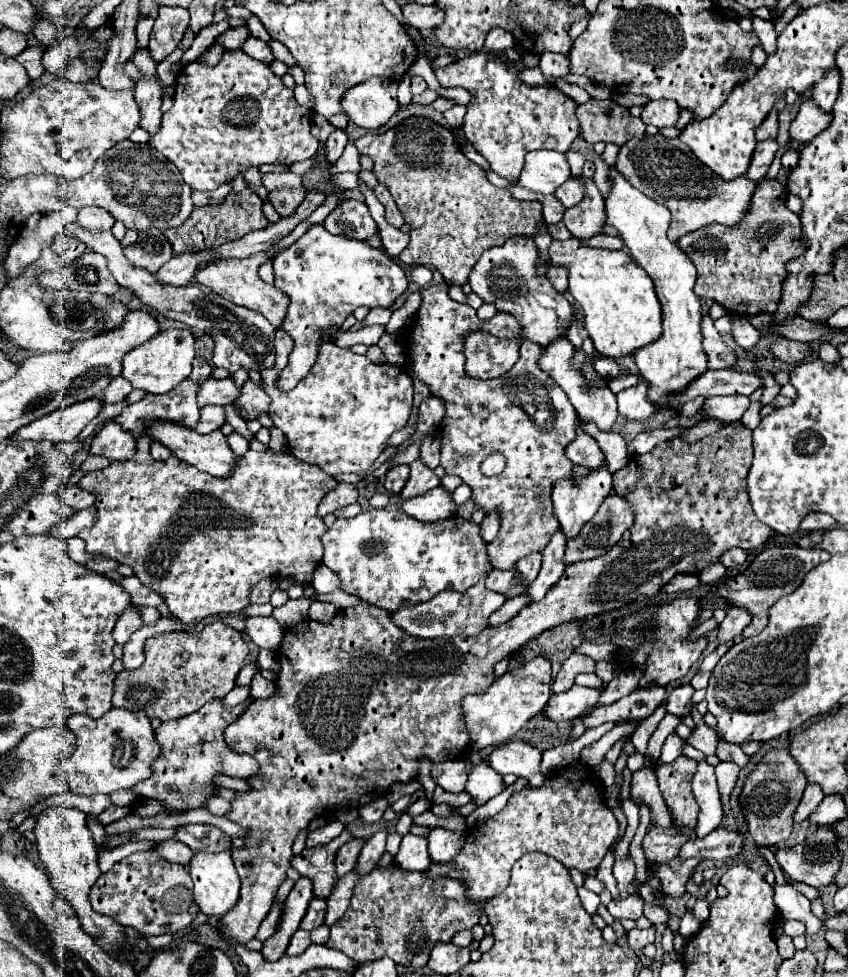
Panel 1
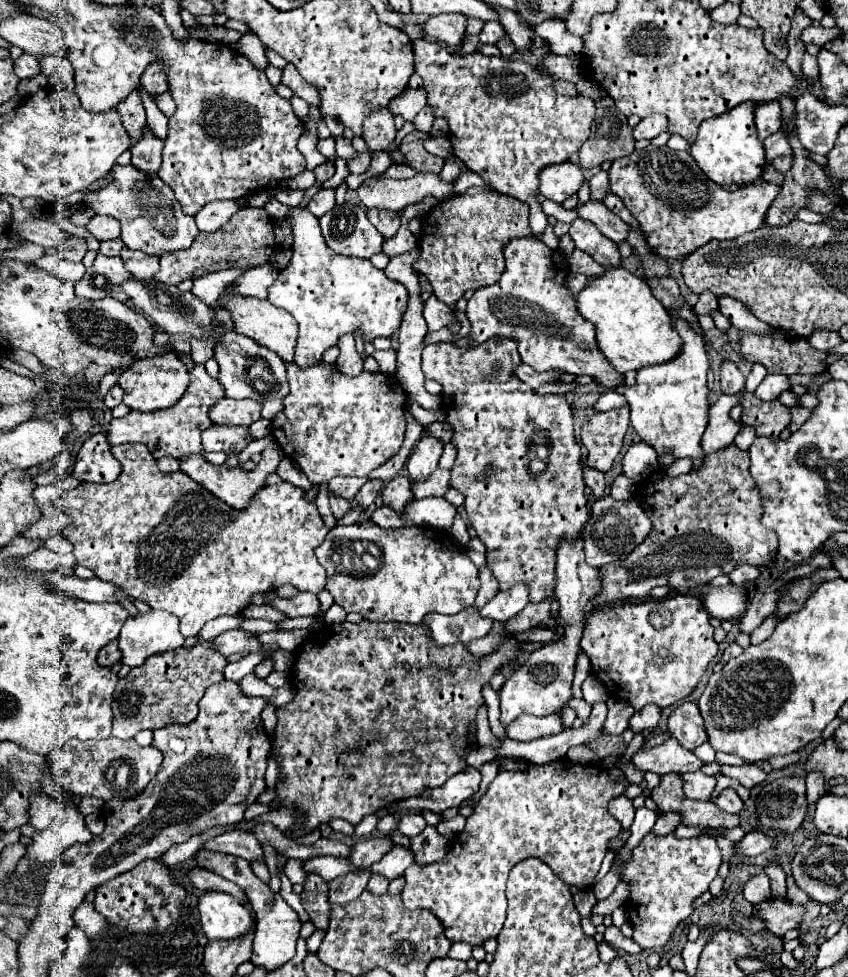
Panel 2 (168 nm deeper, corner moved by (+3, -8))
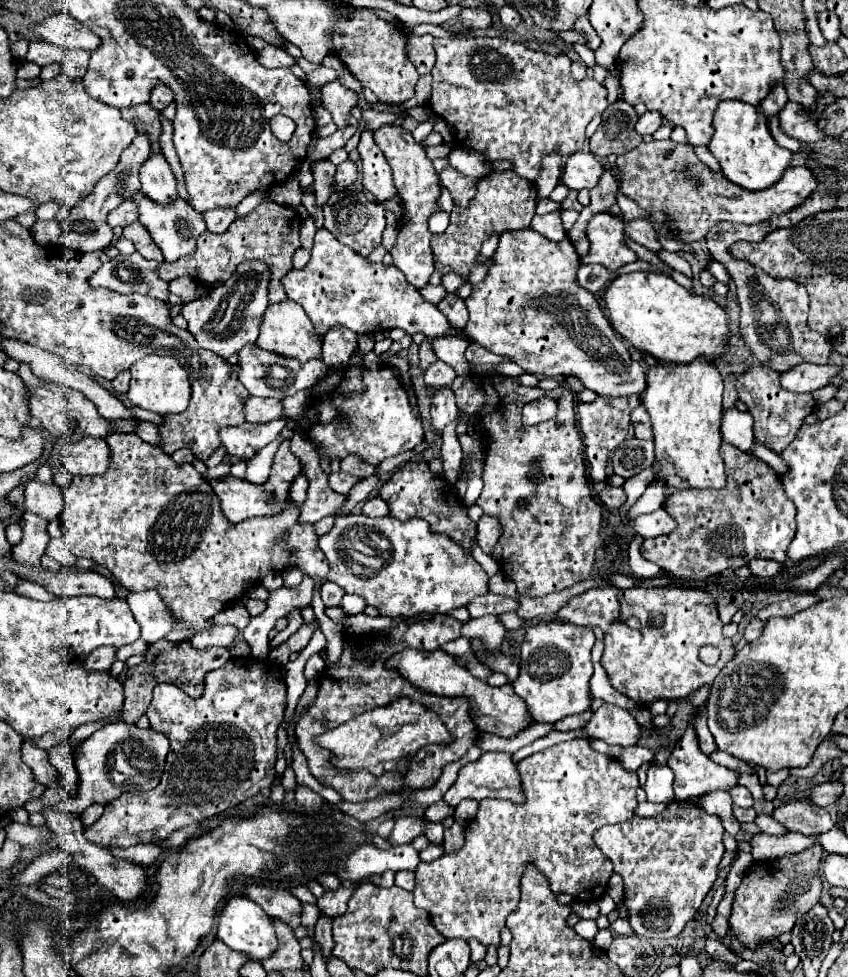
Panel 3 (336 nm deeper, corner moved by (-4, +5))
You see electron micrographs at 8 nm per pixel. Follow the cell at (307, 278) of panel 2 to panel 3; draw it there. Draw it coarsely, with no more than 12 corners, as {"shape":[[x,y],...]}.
{"shape":[[325,228],[283,278],[321,336],[465,338],[399,268]]}

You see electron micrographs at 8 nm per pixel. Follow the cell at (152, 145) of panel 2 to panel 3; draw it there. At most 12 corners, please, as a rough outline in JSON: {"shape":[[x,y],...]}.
{"shape":[[163,154],[141,168],[141,192],[157,204],[177,198],[175,176]]}

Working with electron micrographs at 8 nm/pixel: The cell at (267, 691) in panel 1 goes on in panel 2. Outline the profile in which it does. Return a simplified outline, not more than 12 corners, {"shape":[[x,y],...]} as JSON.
{"shape":[[270,703],[262,711],[266,733],[272,735],[276,727],[276,707]]}

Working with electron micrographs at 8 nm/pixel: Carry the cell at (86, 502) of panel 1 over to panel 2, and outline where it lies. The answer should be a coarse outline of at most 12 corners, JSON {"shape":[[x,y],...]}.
{"shape":[[54,503],[42,507],[42,519],[24,535],[48,539],[70,521]]}

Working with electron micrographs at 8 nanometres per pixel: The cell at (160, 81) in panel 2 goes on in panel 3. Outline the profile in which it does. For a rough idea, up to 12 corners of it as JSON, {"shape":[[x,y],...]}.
{"shape":[[167,86],[155,88],[149,106],[163,112],[173,102]]}

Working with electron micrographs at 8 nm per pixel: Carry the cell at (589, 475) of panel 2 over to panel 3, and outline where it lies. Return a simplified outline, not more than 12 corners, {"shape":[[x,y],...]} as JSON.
{"shape":[[607,486],[599,498],[611,512],[627,500],[623,488]]}

